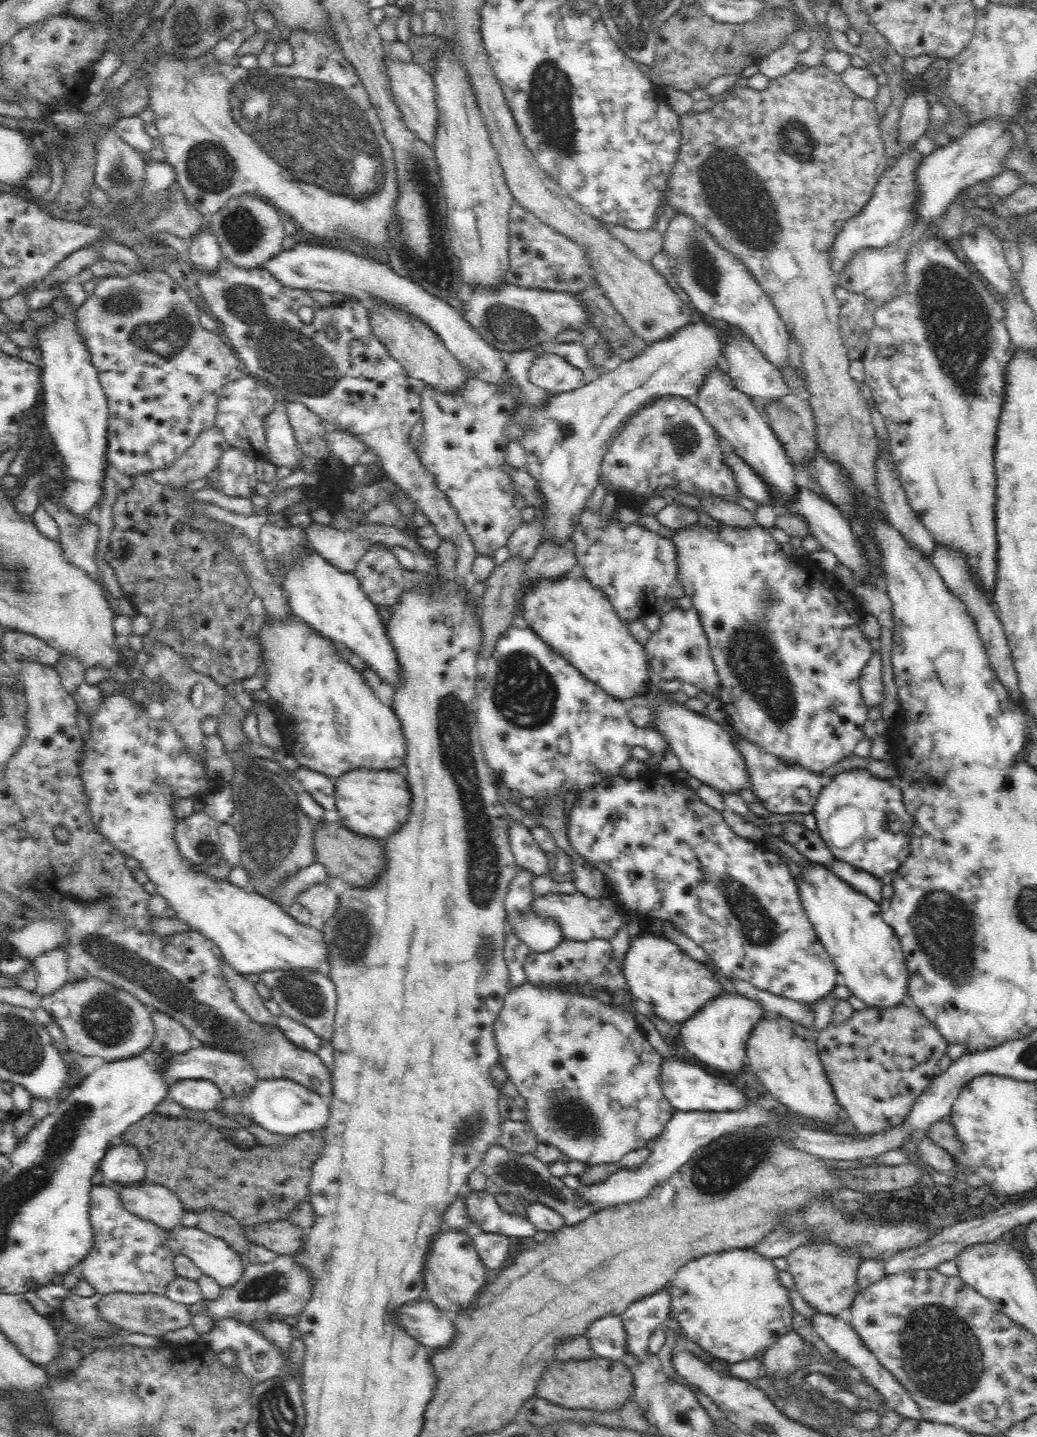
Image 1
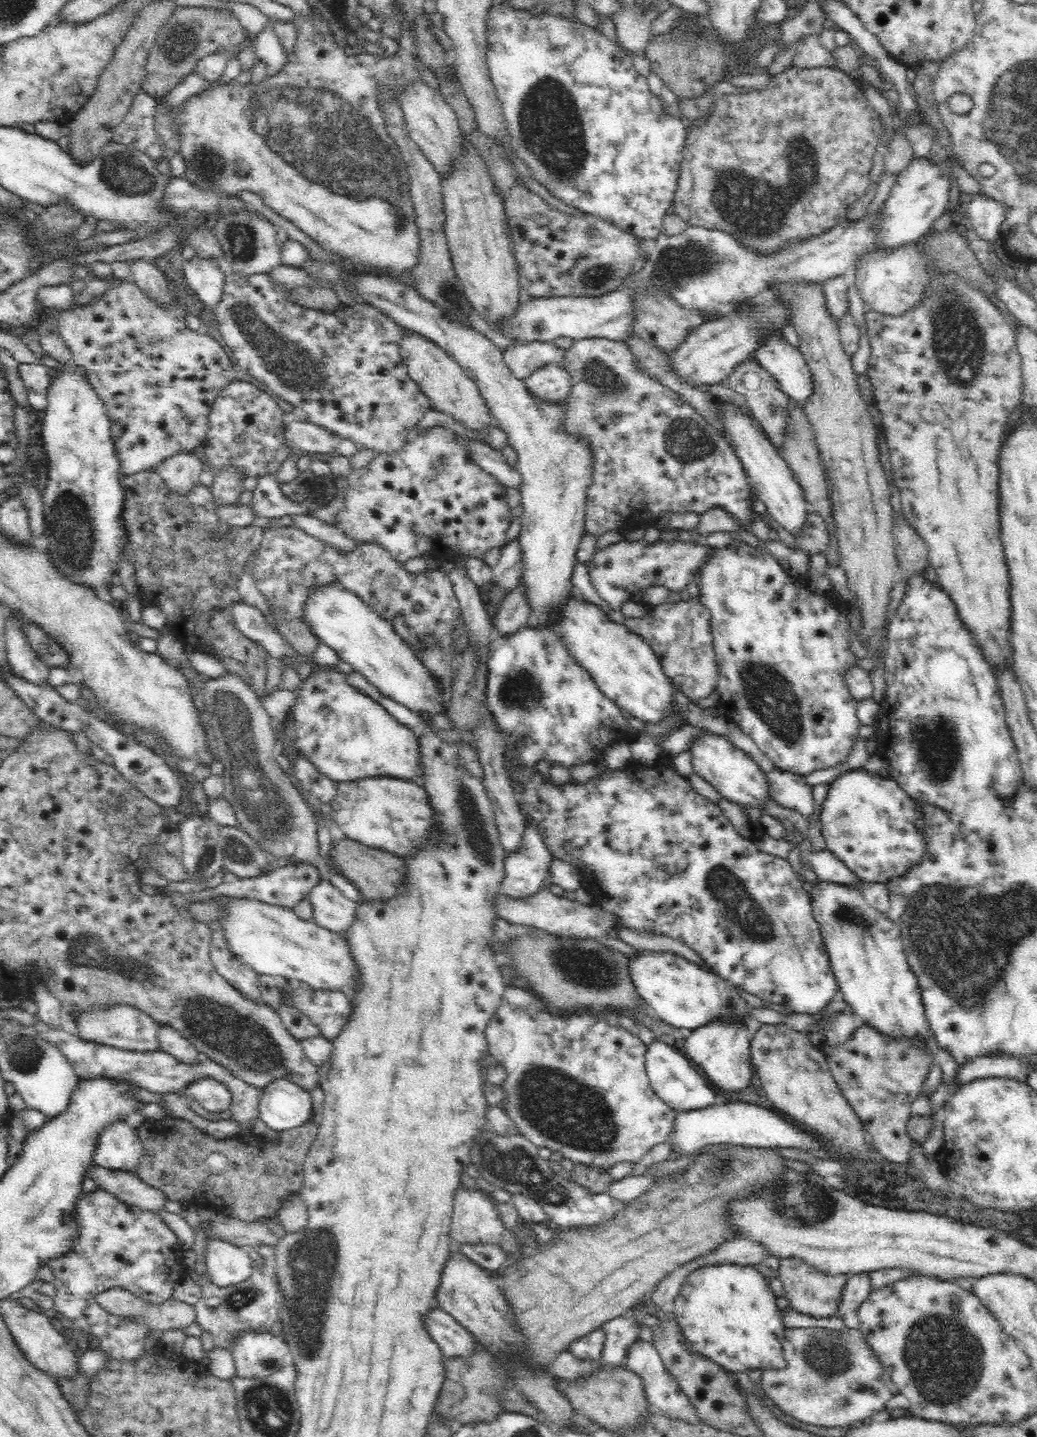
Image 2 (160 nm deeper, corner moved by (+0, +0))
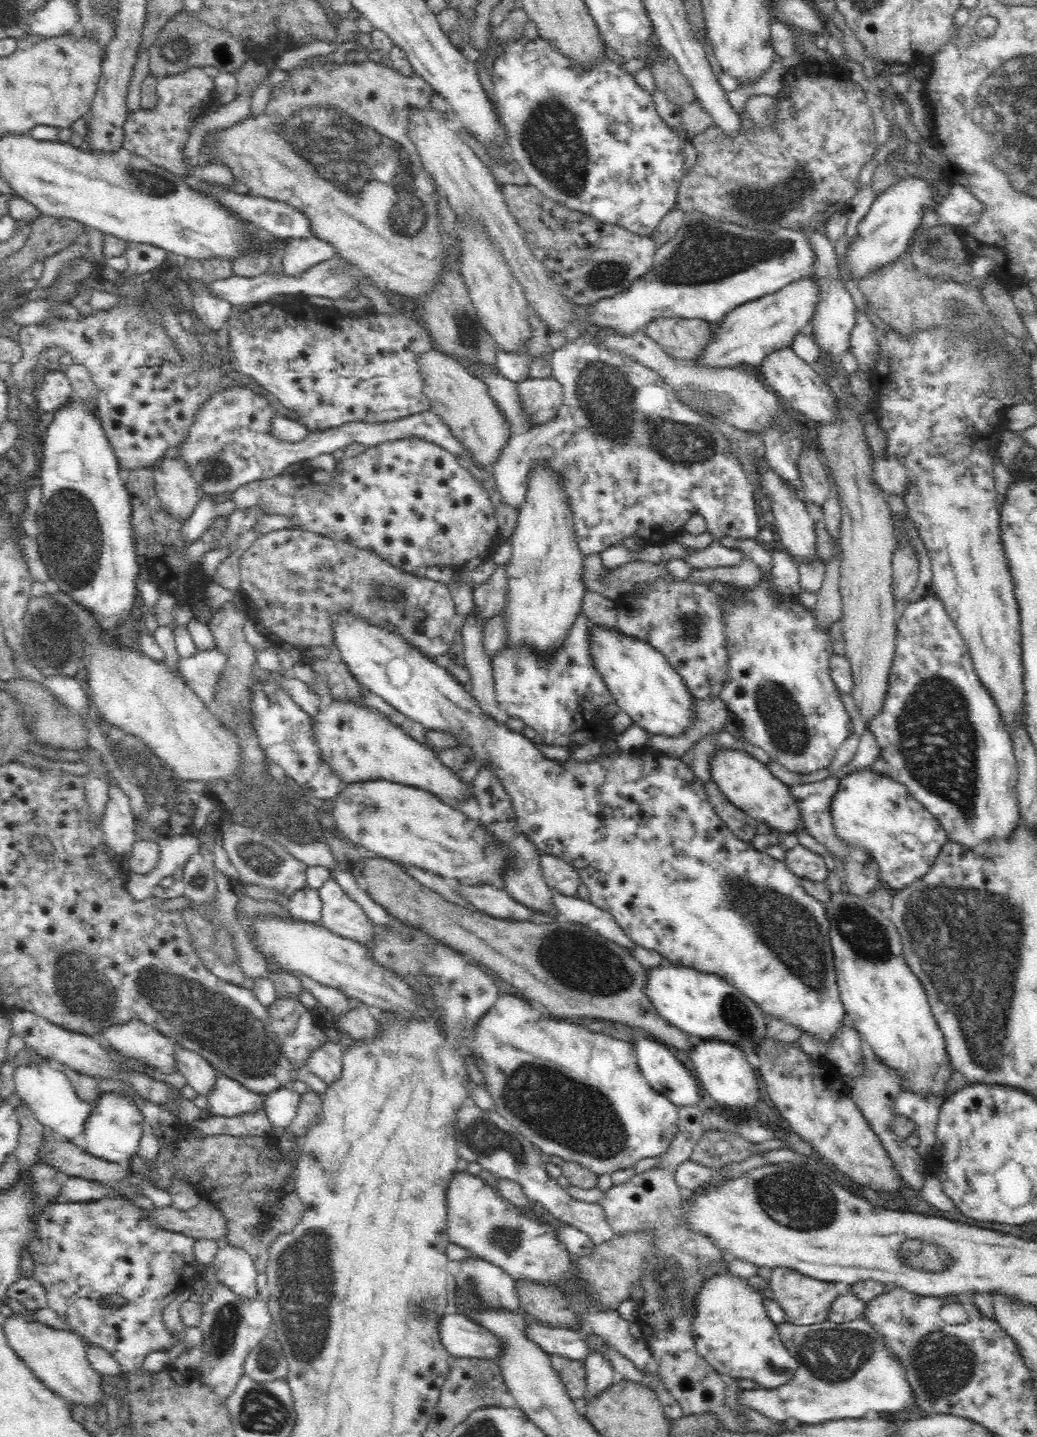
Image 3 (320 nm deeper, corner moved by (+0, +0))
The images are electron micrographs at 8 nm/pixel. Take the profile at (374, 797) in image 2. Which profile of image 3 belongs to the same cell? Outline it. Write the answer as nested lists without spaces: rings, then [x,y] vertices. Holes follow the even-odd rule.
[[[369,780],[342,785],[334,799],[333,820],[337,830],[354,843],[365,846],[375,856],[390,858],[404,865],[417,865],[428,872],[445,877],[448,881],[472,878],[477,883],[487,883],[487,879],[499,873],[504,860],[504,846],[495,847],[490,840],[486,842],[486,832],[480,820],[470,819],[466,814],[446,806],[441,799],[429,790],[417,786],[386,780]]]

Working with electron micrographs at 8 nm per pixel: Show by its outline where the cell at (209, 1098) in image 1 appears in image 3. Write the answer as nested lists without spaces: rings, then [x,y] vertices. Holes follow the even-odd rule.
[[[218,1072],[210,1086],[204,1092],[208,1100],[207,1108],[216,1116],[234,1116],[246,1112],[253,1106],[262,1107],[262,1097],[251,1093],[238,1081],[232,1080]]]

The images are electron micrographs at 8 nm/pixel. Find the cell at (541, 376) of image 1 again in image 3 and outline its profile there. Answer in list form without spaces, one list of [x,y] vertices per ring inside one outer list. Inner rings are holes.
[[[553,374],[547,378],[528,377],[518,386],[525,409],[533,415],[536,425],[554,418],[563,402],[563,386]]]

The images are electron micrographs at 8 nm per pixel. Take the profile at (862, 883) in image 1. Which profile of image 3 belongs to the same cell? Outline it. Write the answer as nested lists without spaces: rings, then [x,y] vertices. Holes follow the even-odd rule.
[[[798,844],[788,850],[785,861],[794,874],[801,877],[806,876],[817,883],[824,883],[829,872],[826,867],[826,859],[828,859],[827,854],[812,852],[812,850]]]

